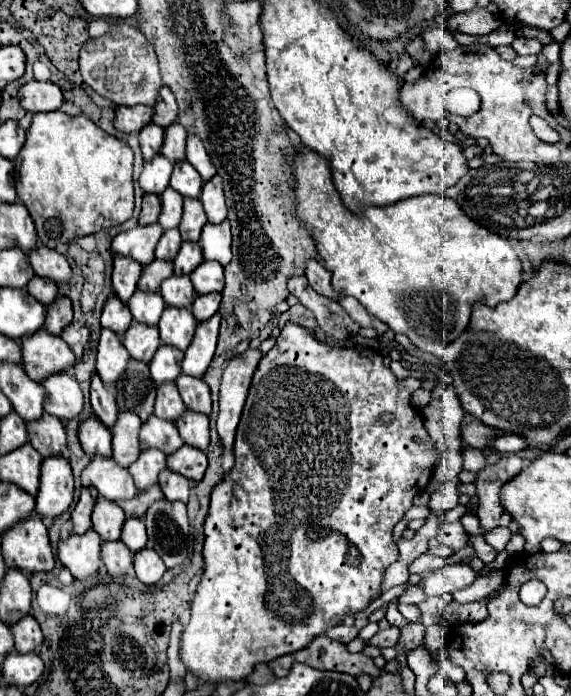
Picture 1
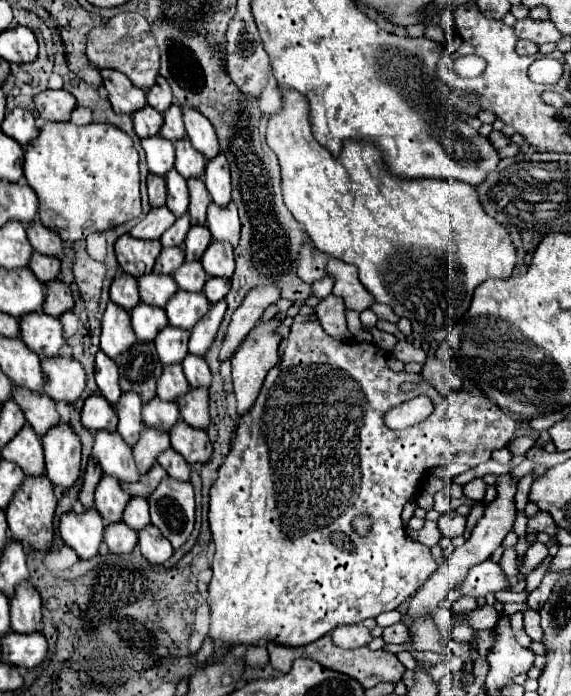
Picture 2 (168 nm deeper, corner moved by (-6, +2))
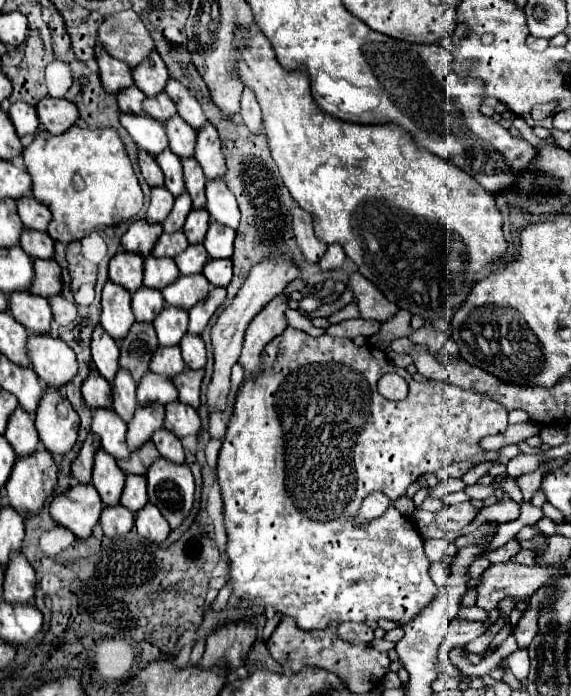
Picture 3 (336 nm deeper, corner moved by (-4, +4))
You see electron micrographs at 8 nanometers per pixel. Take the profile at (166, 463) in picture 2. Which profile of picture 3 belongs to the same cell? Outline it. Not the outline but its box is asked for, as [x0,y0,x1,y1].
[152,428,184,464]

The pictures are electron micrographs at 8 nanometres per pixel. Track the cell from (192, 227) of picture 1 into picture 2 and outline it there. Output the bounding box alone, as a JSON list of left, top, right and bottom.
[188,180,210,224]

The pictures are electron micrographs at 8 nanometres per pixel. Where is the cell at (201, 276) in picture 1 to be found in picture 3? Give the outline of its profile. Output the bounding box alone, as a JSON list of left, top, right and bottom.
[204,222,234,258]

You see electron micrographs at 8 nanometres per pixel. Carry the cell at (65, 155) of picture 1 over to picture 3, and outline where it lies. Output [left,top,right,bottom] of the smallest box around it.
[22,98,142,244]

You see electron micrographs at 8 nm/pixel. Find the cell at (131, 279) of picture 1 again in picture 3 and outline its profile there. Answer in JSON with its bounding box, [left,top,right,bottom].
[122,220,162,256]

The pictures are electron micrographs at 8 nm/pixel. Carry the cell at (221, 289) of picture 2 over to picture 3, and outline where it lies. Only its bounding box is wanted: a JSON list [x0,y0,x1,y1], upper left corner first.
[204,260,232,286]

